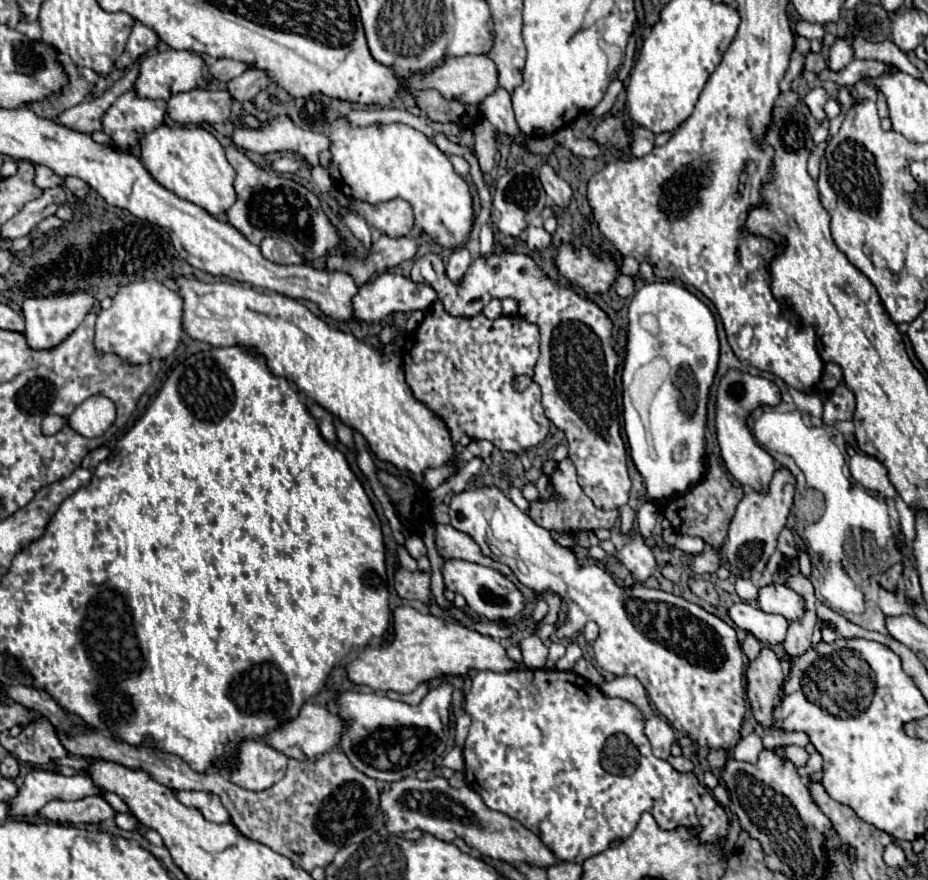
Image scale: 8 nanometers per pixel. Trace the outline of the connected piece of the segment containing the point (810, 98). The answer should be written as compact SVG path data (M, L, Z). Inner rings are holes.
M813 89L813 91L807 93L807 97L805 97L805 103L807 103L811 115L813 115L815 119L819 119L819 121L825 119L825 113L823 113L825 101L827 101L827 95L825 95L823 89Z

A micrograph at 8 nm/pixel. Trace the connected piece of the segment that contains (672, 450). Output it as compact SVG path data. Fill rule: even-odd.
M651 283L633 295L623 367L623 411L631 457L643 475L651 501L667 501L685 493L705 473L705 405L717 361L719 339L713 313L683 285ZM651 317L657 331L649 325ZM659 357L667 363L667 373L661 375L661 381L655 377L655 385L635 385L635 373ZM631 407L641 417L643 431L639 433L631 431Z

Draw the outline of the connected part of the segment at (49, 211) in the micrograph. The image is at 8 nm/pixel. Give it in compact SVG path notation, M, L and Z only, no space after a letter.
M53 187L45 189L41 197L35 201L29 201L11 221L7 221L1 229L3 239L17 239L27 235L39 221L55 215L59 205L65 203L65 189L63 187Z

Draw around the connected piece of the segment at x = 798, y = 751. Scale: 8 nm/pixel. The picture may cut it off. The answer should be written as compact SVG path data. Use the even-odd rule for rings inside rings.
M787 747L785 757L787 757L787 759L789 759L789 761L795 765L795 767L805 765L805 763L807 763L807 759L809 759L807 751L805 751L805 749L801 749L801 747Z

